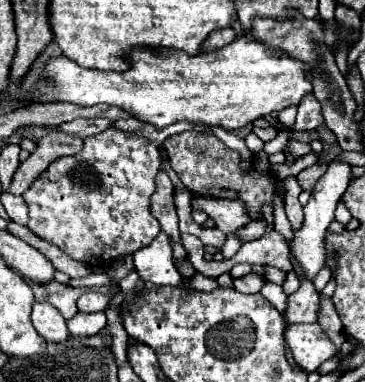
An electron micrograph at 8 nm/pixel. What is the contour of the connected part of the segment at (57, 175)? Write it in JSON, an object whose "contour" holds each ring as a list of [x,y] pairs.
{"contour":[[[106,129],[98,135],[84,139],[84,149],[72,157],[56,159],[46,173],[42,173],[32,187],[22,195],[28,209],[28,227],[34,235],[60,247],[72,259],[84,261],[96,269],[108,265],[120,255],[130,255],[148,245],[162,229],[150,211],[150,199],[154,193],[154,179],[160,169],[160,151],[156,145],[146,143],[138,133],[126,135],[120,129]]]}

